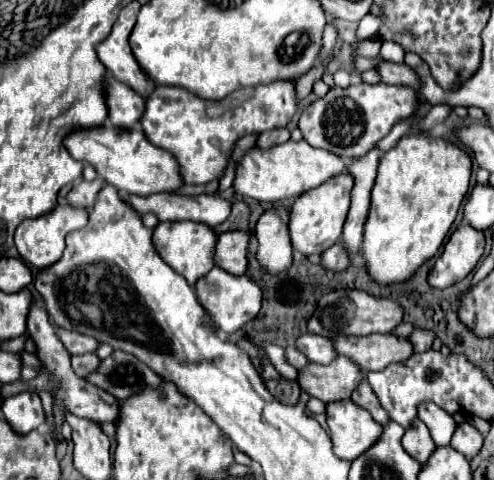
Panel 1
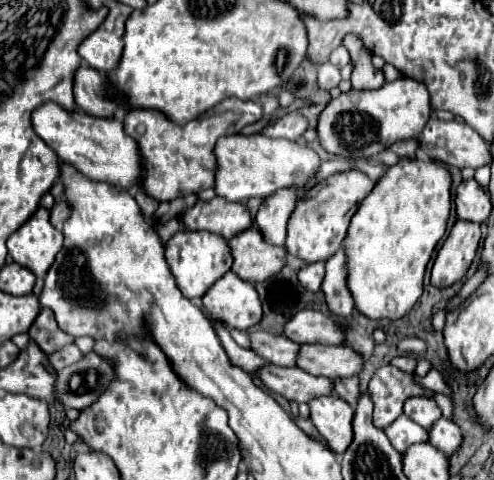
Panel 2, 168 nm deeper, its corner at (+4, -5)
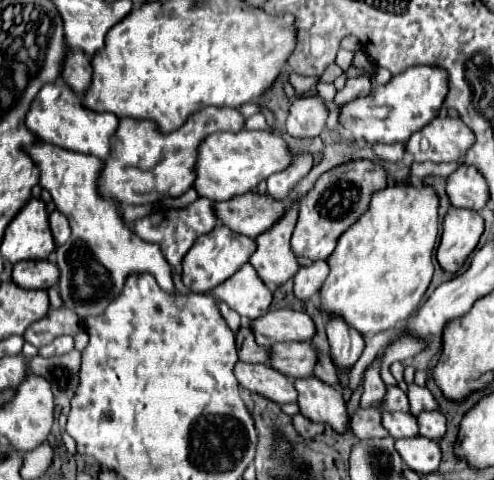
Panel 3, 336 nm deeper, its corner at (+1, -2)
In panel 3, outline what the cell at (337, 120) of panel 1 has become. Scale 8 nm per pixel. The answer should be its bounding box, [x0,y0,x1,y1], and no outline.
[340,66,448,144]

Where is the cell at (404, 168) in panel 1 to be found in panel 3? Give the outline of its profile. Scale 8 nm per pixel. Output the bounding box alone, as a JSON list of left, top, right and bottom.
[320,186,438,334]

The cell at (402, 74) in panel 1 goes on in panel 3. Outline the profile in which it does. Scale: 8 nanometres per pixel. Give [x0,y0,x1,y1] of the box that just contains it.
[334,78,372,106]

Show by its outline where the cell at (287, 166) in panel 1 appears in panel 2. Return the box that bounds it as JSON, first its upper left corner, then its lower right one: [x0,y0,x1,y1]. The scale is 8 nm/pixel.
[215,133,321,203]

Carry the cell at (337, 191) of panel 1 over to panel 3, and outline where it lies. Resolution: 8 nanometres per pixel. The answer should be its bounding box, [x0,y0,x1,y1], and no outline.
[292,160,388,260]

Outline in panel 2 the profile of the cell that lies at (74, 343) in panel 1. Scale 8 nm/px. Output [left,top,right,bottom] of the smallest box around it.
[31,309,73,353]

